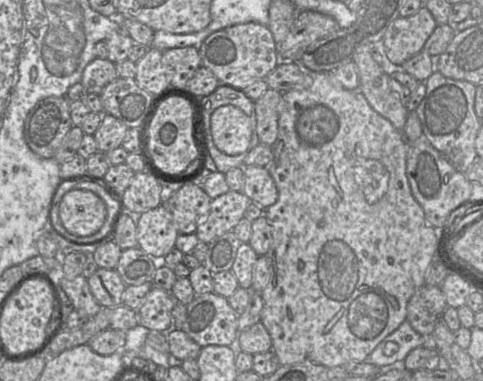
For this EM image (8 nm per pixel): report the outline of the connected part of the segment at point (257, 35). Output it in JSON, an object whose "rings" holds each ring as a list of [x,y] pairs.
{"rings":[[[254,22],[219,30],[207,37],[198,49],[202,66],[211,70],[221,84],[242,90],[257,80],[264,80],[280,63],[275,40],[269,27]]]}

